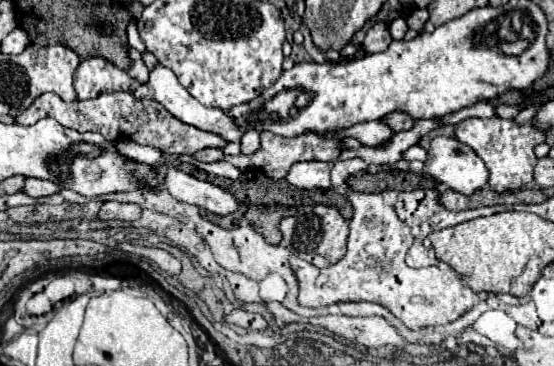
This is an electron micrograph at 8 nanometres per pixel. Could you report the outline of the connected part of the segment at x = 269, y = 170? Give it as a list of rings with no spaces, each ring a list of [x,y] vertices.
[[[262,132],[260,134],[260,148],[254,152],[254,154],[240,154],[240,156],[224,156],[220,148],[204,148],[200,152],[194,154],[194,158],[198,162],[216,162],[216,160],[228,160],[230,164],[234,164],[236,168],[240,170],[246,170],[246,168],[260,168],[264,170],[270,178],[274,180],[280,180],[288,174],[290,166],[294,162],[300,162],[300,160],[322,160],[322,162],[334,162],[338,156],[340,156],[340,148],[338,148],[338,140],[324,140],[320,138],[318,134],[314,132],[306,132],[306,134],[300,134],[300,136],[292,136],[292,138],[284,138],[284,136],[276,136],[272,132]]]

